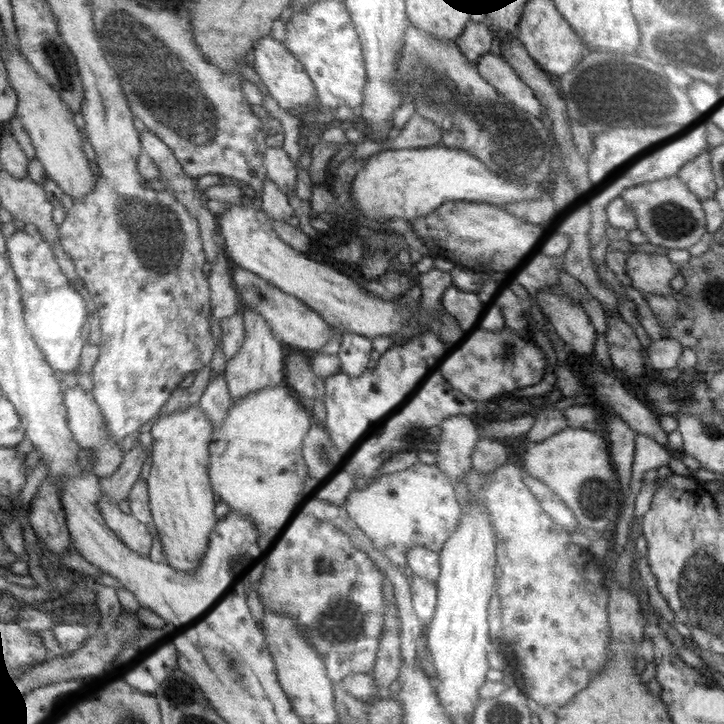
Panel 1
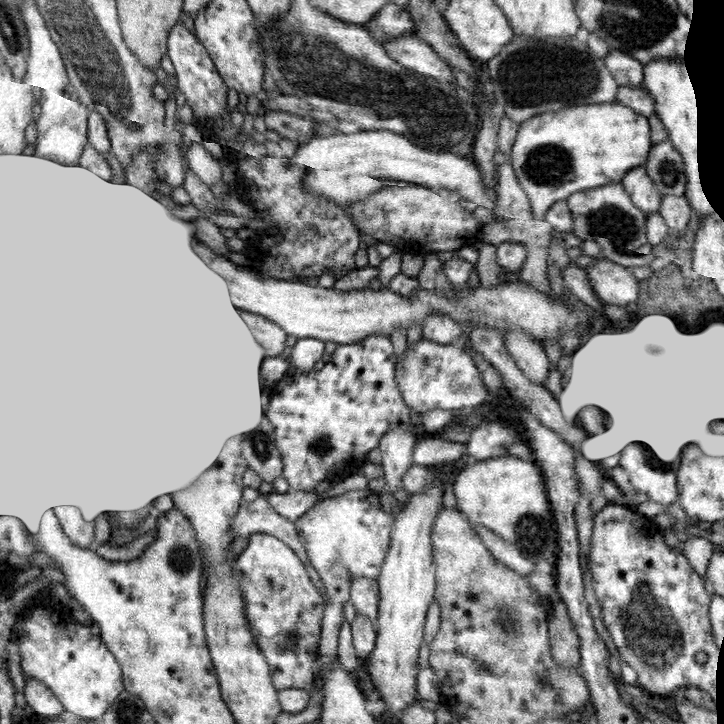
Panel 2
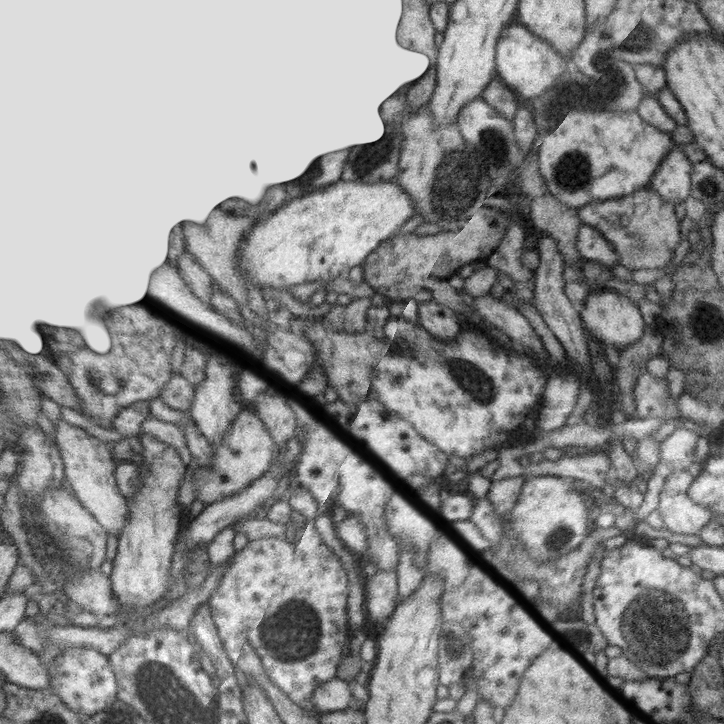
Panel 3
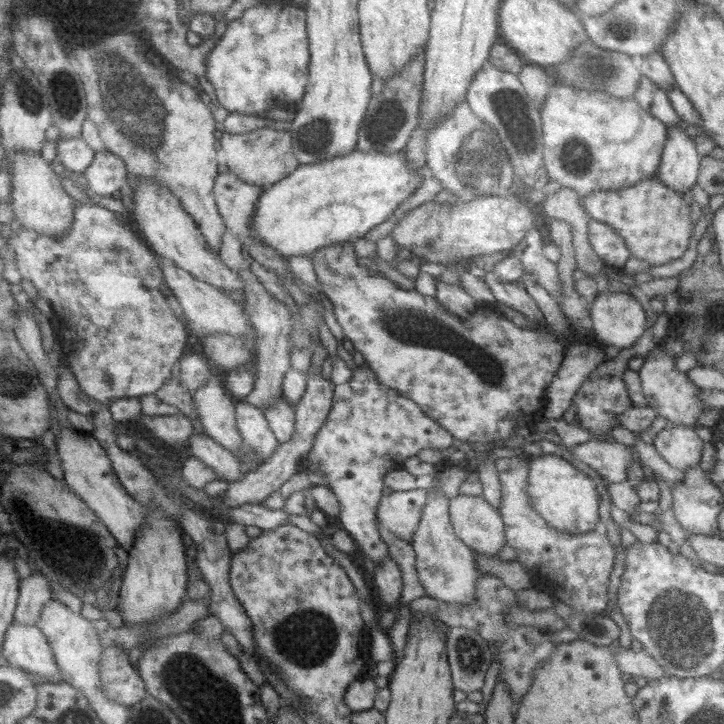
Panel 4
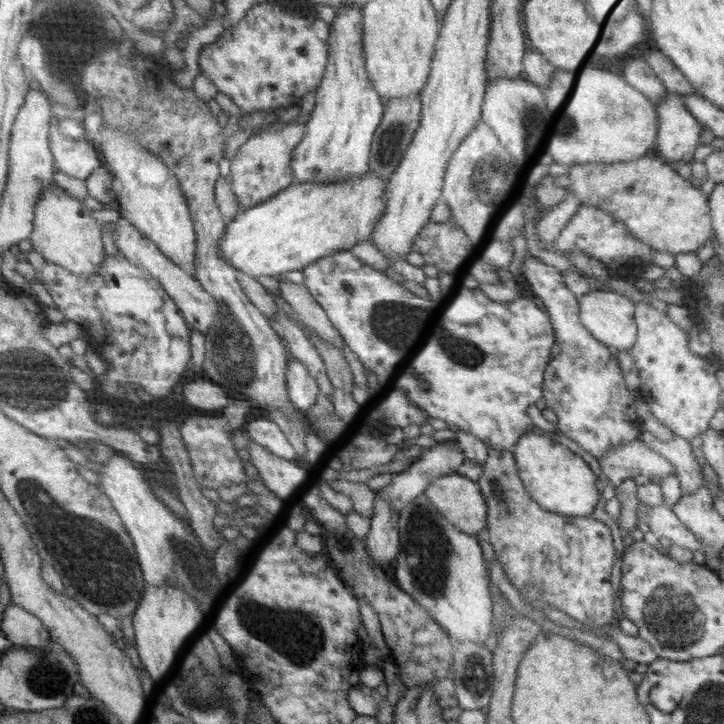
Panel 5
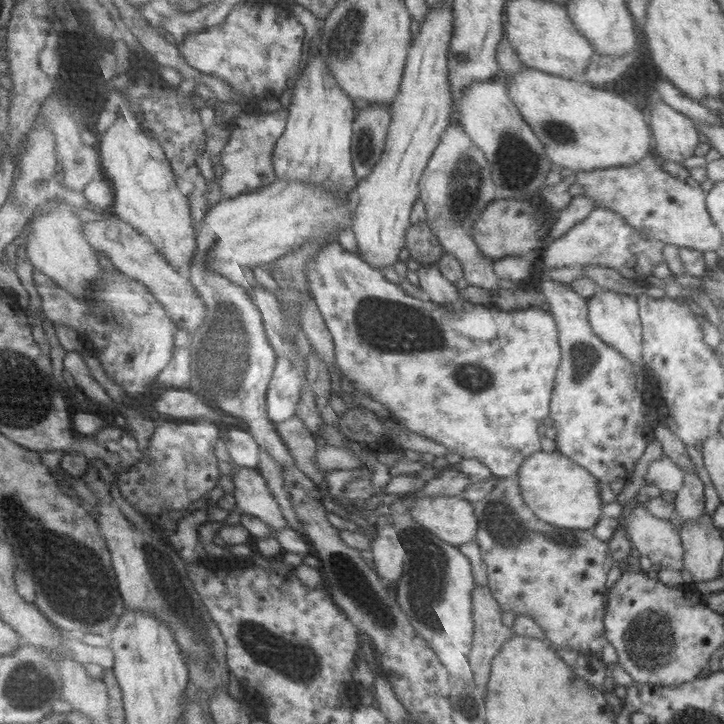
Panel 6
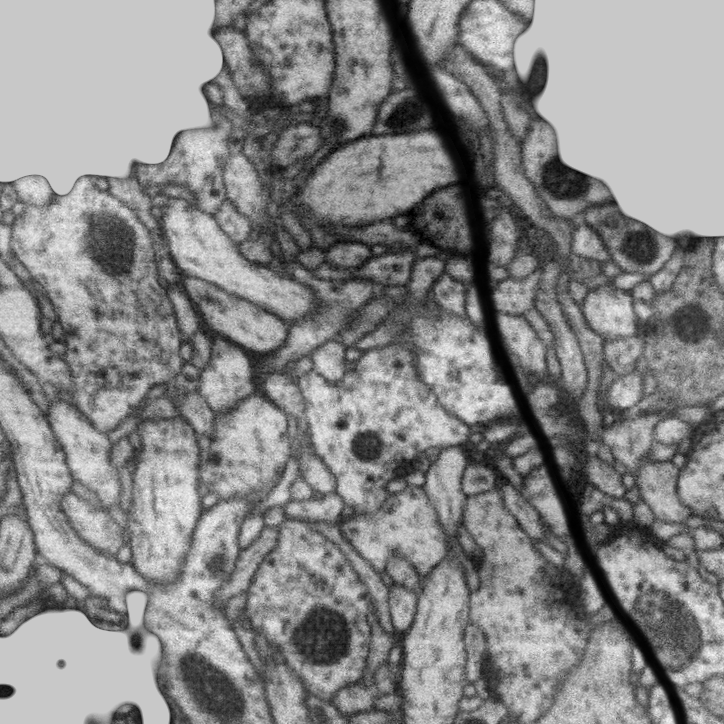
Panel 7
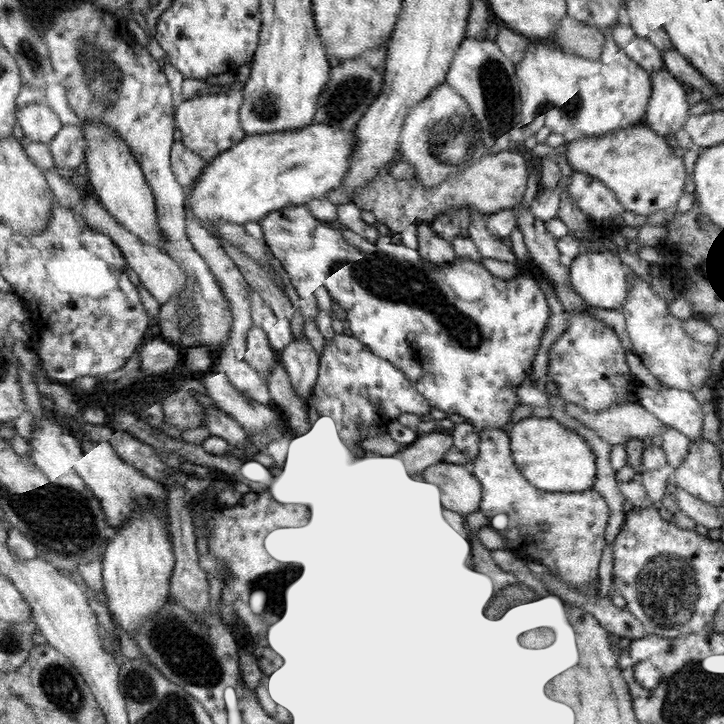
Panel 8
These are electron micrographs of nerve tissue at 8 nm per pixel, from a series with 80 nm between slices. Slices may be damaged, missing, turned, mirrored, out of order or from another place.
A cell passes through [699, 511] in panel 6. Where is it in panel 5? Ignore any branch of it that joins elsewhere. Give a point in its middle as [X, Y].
[678, 451]

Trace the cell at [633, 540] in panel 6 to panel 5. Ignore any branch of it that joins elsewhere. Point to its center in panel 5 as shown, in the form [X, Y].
[661, 521]

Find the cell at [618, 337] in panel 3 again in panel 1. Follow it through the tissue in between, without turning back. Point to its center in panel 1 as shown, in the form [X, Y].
[648, 272]

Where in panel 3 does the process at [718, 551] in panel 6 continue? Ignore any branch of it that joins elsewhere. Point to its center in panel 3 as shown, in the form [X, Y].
[683, 516]

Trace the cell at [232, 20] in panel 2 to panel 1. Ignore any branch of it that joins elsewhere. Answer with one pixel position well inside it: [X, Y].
[324, 41]

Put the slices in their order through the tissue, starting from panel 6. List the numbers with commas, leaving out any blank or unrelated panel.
6, 5, 8, 4, 3, 7, 1, 2

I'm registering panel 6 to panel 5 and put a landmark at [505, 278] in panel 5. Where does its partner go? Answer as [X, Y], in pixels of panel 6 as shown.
[516, 291]

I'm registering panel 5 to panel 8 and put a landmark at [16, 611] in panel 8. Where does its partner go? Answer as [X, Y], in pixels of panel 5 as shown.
[47, 652]

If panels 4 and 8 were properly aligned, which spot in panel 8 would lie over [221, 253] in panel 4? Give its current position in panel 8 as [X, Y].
[180, 224]

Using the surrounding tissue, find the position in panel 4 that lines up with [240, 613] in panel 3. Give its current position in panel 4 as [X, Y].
[269, 598]

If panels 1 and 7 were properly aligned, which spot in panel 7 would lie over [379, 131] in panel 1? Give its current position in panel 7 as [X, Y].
[355, 118]

